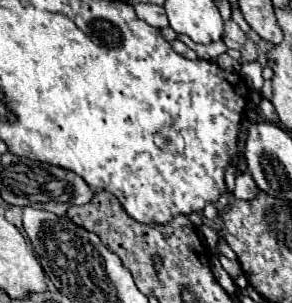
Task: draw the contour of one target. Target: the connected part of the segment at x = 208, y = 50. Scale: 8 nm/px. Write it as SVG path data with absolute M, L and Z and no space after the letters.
M178 34L177 39L181 40L192 50L194 50L198 58L209 61L216 61L219 55L228 50L223 39L208 45L195 43L188 36L182 34Z

